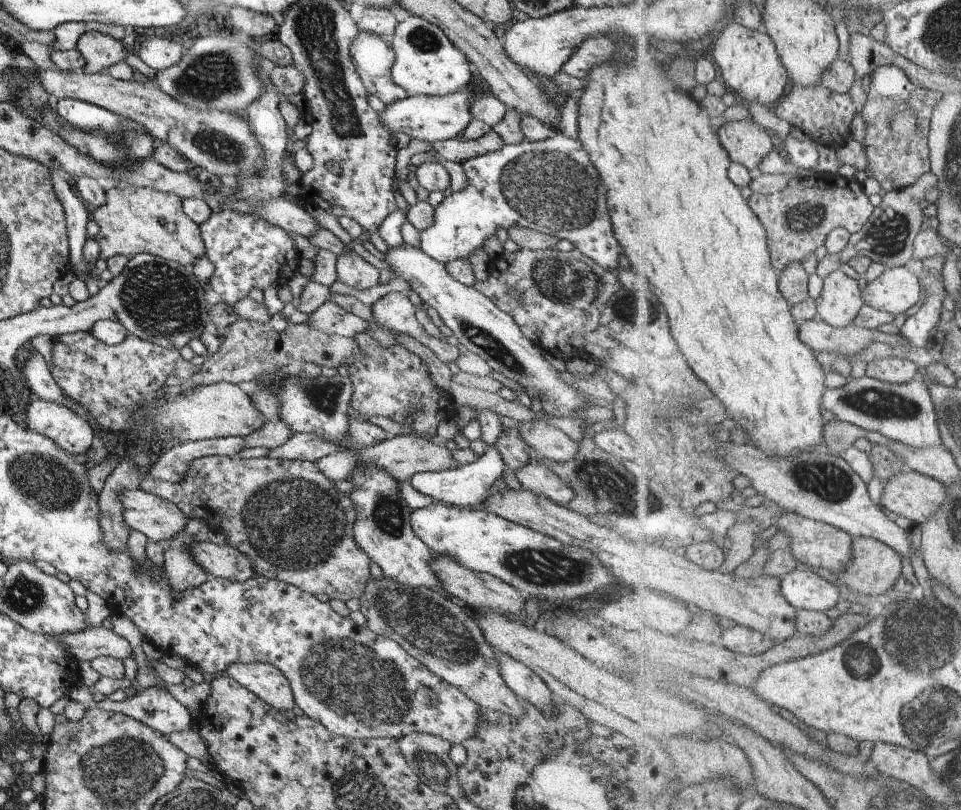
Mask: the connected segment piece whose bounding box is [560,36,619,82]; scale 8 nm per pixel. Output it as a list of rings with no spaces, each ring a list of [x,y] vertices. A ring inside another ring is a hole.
[[[607,36],[589,37],[581,41],[576,49],[573,49],[560,70],[584,82],[585,74],[591,66],[595,66],[603,60],[609,60],[609,58],[619,58],[617,48],[609,42],[609,38]]]

